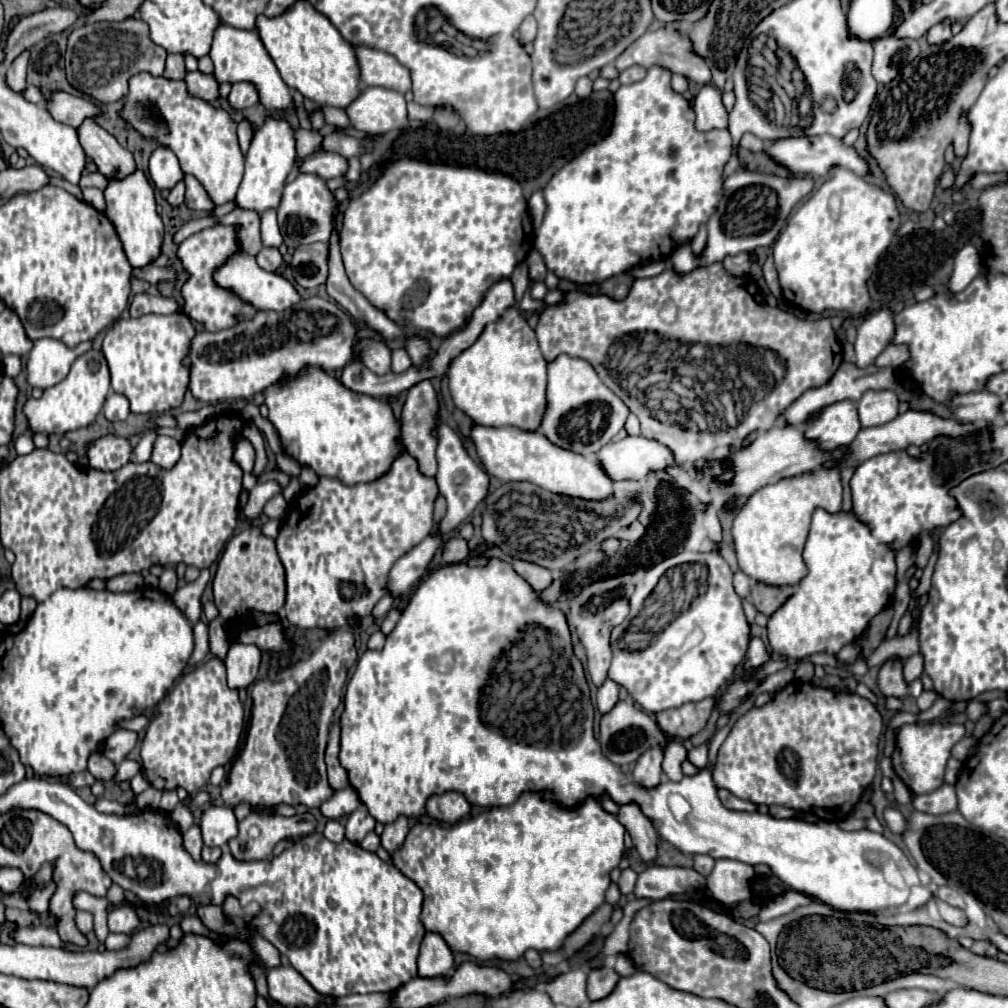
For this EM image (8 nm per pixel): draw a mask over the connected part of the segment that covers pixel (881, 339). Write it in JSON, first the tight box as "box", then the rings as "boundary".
{"box":[854,309,894,367],"boundary":[[[882,309],[876,311],[874,315],[868,315],[858,327],[858,345],[854,343],[854,351],[856,351],[854,363],[858,367],[872,365],[874,359],[888,347],[892,335],[894,335],[892,311]]]}

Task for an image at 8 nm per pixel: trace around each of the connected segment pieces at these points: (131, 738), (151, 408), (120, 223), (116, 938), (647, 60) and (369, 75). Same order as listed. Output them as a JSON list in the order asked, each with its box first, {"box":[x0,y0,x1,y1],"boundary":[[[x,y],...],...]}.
[{"box":[104,729,138,765],"boundary":[[[118,729],[118,731],[114,731],[114,733],[106,739],[104,755],[106,755],[112,763],[120,765],[122,759],[126,757],[126,753],[136,745],[136,739],[138,739],[138,735],[136,735],[134,731]]]},{"box":[102,313,196,413],"boundary":[[[172,313],[172,315],[142,315],[138,319],[118,319],[106,333],[102,341],[102,355],[110,367],[110,381],[112,389],[124,395],[130,401],[132,413],[164,413],[170,409],[178,409],[184,401],[184,393],[188,391],[190,383],[190,367],[184,365],[184,359],[190,353],[192,339],[196,335],[194,323],[186,313]]]},{"box":[104,171,164,269],"boundary":[[[136,171],[122,181],[108,181],[104,197],[108,203],[106,217],[114,223],[116,231],[120,235],[128,263],[136,269],[144,269],[144,267],[152,265],[160,255],[160,247],[162,247],[162,239],[164,239],[164,225],[162,225],[160,215],[156,213],[154,191],[152,191],[150,183],[146,181],[144,173]]]},{"box":[106,933,130,951],"boundary":[[[108,933],[106,937],[106,949],[114,951],[114,949],[122,949],[130,943],[130,935],[116,935],[116,933]]]},{"box":[614,25,712,85],"boundary":[[[666,25],[658,31],[646,31],[642,37],[638,37],[638,41],[634,41],[616,61],[614,67],[618,71],[628,69],[632,65],[642,65],[642,67],[652,67],[652,65],[660,65],[664,69],[670,69],[670,73],[680,73],[686,79],[698,83],[698,85],[706,85],[712,83],[712,73],[710,67],[706,65],[706,61],[702,61],[702,57],[698,57],[698,53],[694,53],[692,45],[690,45],[690,37],[678,29],[674,29],[672,25]]]},{"box":[356,47,410,93],"boundary":[[[356,47],[356,55],[364,87],[376,85],[398,93],[410,91],[410,71],[404,65],[400,65],[392,55],[370,47]]]}]

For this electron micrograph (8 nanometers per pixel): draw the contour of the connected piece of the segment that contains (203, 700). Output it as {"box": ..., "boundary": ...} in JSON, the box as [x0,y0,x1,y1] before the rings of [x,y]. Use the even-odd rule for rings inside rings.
{"box":[140,657,244,793],"boundary":[[[210,657],[182,675],[158,703],[158,715],[154,713],[150,719],[146,737],[140,745],[142,773],[156,789],[184,787],[188,793],[196,793],[208,783],[214,767],[234,759],[242,729],[244,707],[238,691],[226,685],[224,661]]]}

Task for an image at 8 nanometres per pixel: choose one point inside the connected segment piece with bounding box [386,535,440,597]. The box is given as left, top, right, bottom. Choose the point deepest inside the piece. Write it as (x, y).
(410, 568)

